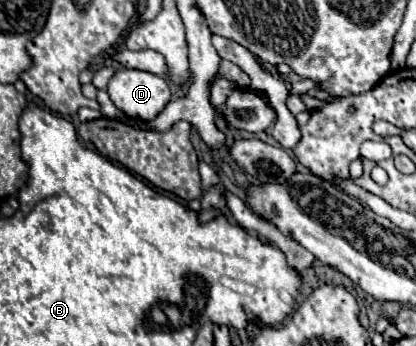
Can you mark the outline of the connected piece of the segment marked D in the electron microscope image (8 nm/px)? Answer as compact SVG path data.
M138 69L116 71L108 83L108 95L122 113L142 121L154 119L172 97L164 77Z

